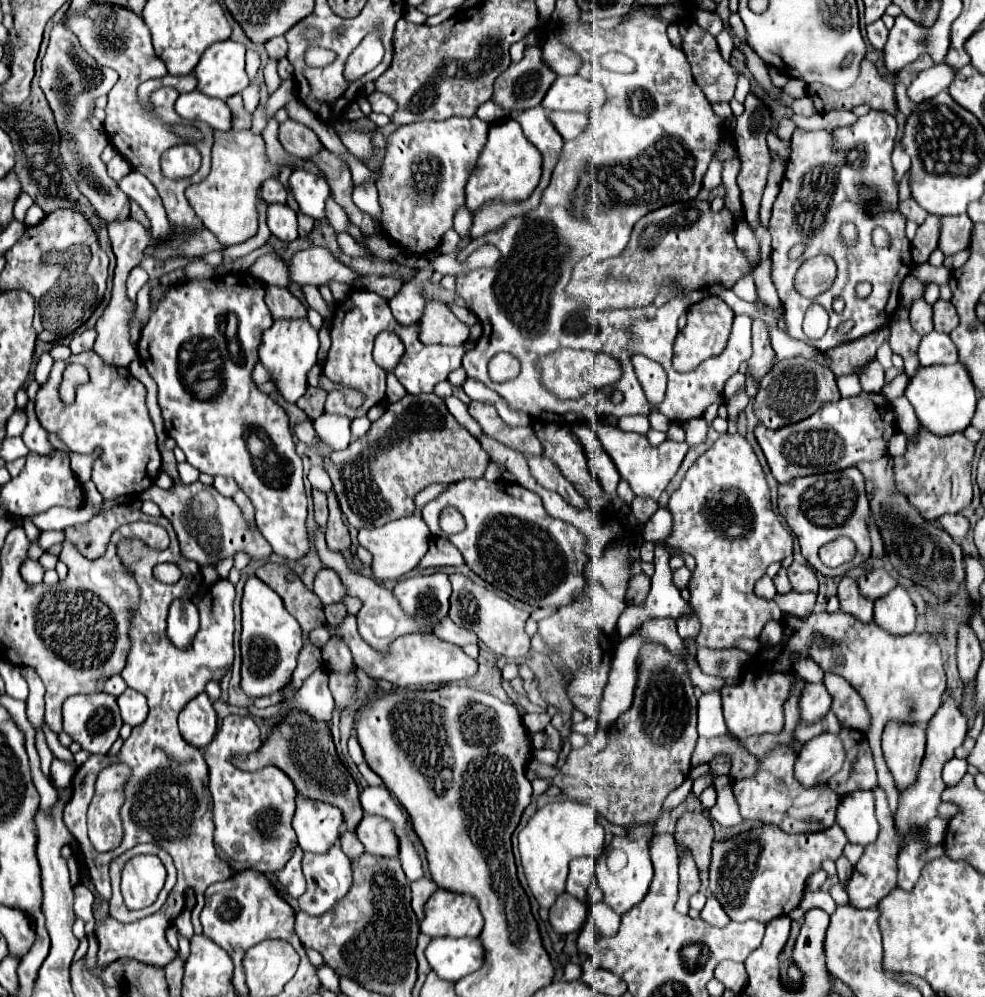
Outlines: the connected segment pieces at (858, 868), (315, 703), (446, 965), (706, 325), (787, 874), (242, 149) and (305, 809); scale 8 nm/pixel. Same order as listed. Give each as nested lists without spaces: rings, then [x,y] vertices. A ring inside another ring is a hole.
[[[876,787],[874,797],[876,797],[876,817],[878,817],[878,823],[880,823],[880,835],[874,843],[864,847],[864,855],[854,865],[854,873],[852,873],[852,879],[848,883],[848,899],[850,899],[850,905],[856,907],[856,909],[876,907],[896,887],[896,853],[900,849],[900,843],[896,841],[894,817],[888,809],[884,791]]]
[[[324,667],[316,669],[306,681],[304,685],[298,689],[298,695],[294,697],[294,701],[286,701],[270,706],[264,709],[251,706],[249,712],[264,719],[271,719],[284,715],[292,709],[302,709],[308,711],[310,717],[320,719],[320,721],[330,721],[332,709],[334,709],[334,697],[328,689],[328,671]]]
[[[436,937],[426,947],[432,971],[446,981],[458,981],[484,965],[484,945],[480,937]]]
[[[704,297],[702,301],[694,303],[688,309],[688,323],[686,323],[684,331],[678,333],[676,343],[674,343],[672,363],[674,363],[676,371],[696,369],[702,361],[720,355],[728,337],[730,337],[732,321],[734,321],[734,311],[720,297]]]
[[[756,825],[748,833],[742,833],[728,841],[714,843],[712,865],[710,865],[710,891],[720,901],[720,905],[724,907],[726,915],[732,921],[756,919],[760,923],[768,923],[770,919],[788,915],[794,907],[798,907],[806,889],[804,881],[808,879],[808,875],[818,871],[824,859],[836,861],[836,857],[842,855],[842,849],[846,847],[846,843],[848,839],[840,825],[834,825],[820,833],[810,833],[810,835],[786,835],[774,825]]]
[[[244,129],[244,131],[216,131],[214,133],[214,149],[212,149],[212,169],[210,169],[210,175],[196,183],[196,185],[190,185],[186,189],[186,197],[190,201],[190,205],[194,207],[196,215],[202,219],[204,227],[210,229],[216,239],[222,243],[222,245],[236,245],[236,243],[242,243],[242,241],[248,241],[250,237],[256,235],[258,231],[258,195],[260,195],[260,185],[270,179],[270,177],[278,177],[280,171],[284,167],[288,167],[288,163],[270,163],[268,155],[266,155],[266,143],[262,139],[260,133],[254,133],[250,129]]]
[[[306,797],[296,799],[296,815],[292,825],[298,835],[300,849],[304,853],[326,855],[330,847],[340,841],[340,833],[344,827],[340,809]]]

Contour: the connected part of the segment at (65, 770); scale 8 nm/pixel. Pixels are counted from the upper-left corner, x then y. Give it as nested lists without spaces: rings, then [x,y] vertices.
[[[54,759],[54,761],[52,761],[52,767],[50,767],[52,785],[54,785],[56,789],[64,789],[66,785],[70,785],[70,779],[72,779],[70,775],[74,775],[74,771],[76,771],[76,769],[74,769],[72,765]]]

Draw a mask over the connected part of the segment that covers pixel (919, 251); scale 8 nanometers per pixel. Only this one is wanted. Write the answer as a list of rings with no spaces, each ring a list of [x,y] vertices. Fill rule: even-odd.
[[[928,215],[924,225],[918,227],[916,237],[912,241],[912,259],[916,265],[928,261],[930,253],[938,249],[938,239],[940,239],[940,217]]]

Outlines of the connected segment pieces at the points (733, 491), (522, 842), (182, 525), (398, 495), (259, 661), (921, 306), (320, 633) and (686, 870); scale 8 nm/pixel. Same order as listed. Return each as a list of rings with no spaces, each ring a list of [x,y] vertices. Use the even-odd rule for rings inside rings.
[[[738,433],[720,435],[720,439],[688,469],[680,489],[670,497],[668,507],[674,515],[674,531],[668,543],[684,553],[690,553],[696,559],[696,569],[688,583],[690,605],[702,623],[696,645],[722,649],[734,647],[734,643],[742,637],[758,639],[762,627],[772,619],[778,621],[782,613],[774,603],[754,593],[754,583],[766,573],[766,567],[770,563],[784,561],[784,557],[792,553],[792,533],[772,511],[770,487],[750,443]]]
[[[566,799],[566,801],[554,801],[554,803],[548,803],[546,807],[540,807],[518,835],[518,851],[520,851],[524,875],[528,879],[530,891],[534,893],[540,907],[550,909],[554,905],[556,897],[560,893],[564,893],[564,885],[566,885],[566,877],[568,877],[568,863],[572,859],[576,859],[576,857],[596,859],[596,857],[600,857],[602,847],[604,847],[604,827],[596,823],[596,811],[588,803],[576,803],[576,801]]]
[[[174,473],[172,489],[164,491],[153,485],[140,495],[140,499],[150,499],[160,507],[162,515],[172,523],[178,535],[182,555],[196,561],[202,569],[208,565],[216,567],[222,559],[236,557],[240,551],[246,551],[246,555],[254,561],[268,559],[272,555],[272,547],[260,535],[260,529],[244,519],[240,507],[232,499],[220,495],[214,487],[206,487],[200,481],[192,485],[182,485]]]
[[[434,393],[404,395],[386,407],[370,431],[328,457],[326,471],[348,523],[356,529],[380,527],[414,513],[414,497],[432,483],[480,479],[490,463],[480,443],[448,413]]]
[[[248,577],[244,585],[244,597],[241,600],[242,632],[241,649],[241,682],[244,693],[252,699],[272,695],[280,691],[296,669],[296,657],[300,653],[300,625],[284,609],[284,603],[278,593],[268,589],[258,577]]]
[[[920,297],[912,303],[910,321],[912,321],[912,329],[918,335],[928,335],[934,329],[934,325],[932,325],[932,305],[928,305],[924,301],[924,297]]]
[[[326,621],[310,633],[310,641],[312,641],[312,645],[316,645],[316,647],[324,647],[328,639],[330,639],[330,629],[328,629],[328,623],[326,623]]]
[[[688,853],[680,855],[680,885],[678,885],[678,901],[676,901],[676,911],[682,915],[688,915],[688,901],[690,897],[700,889],[700,877],[698,869]]]

